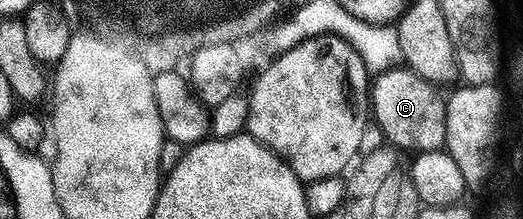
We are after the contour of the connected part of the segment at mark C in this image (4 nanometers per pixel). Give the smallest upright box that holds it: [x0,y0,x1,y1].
[369,67,447,151]

